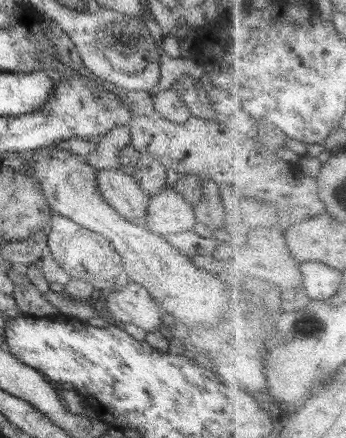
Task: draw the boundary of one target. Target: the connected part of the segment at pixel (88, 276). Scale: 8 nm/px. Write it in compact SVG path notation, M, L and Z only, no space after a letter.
M56 211L51 214L50 233L46 240L49 255L58 262L60 269L66 272L71 279L81 279L90 283L96 289L95 296L124 289L124 286L130 282L123 267L124 259L118 254L109 239L76 224L72 219Z

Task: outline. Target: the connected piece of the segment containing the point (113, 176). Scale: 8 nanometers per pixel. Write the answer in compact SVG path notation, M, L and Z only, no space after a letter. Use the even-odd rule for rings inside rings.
M121 168L97 170L95 175L105 201L132 224L147 228L145 216L151 195L143 190L135 177L125 174Z

